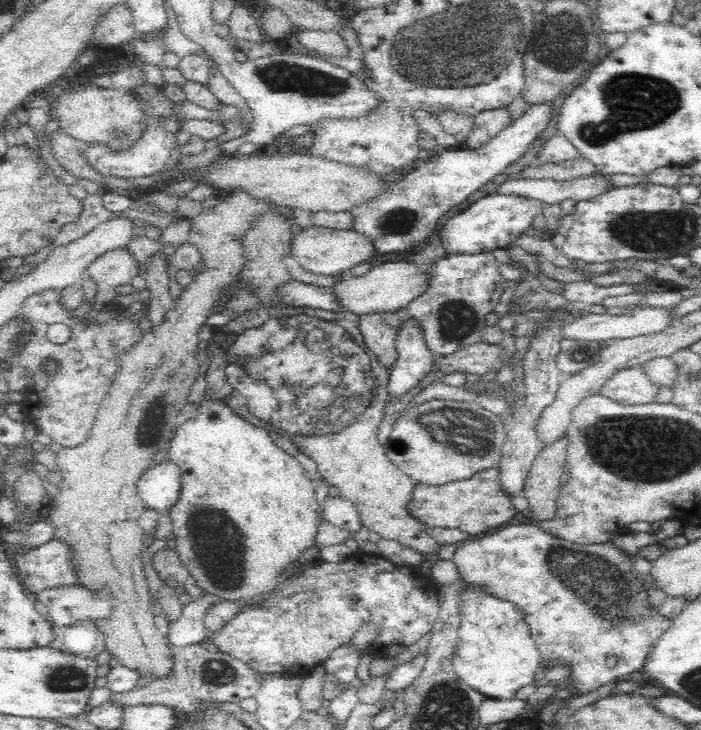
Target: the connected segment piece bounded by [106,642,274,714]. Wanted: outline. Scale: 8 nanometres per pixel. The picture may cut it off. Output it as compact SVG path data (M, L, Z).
M202 642L196 646L185 646L173 654L174 674L164 680L154 680L149 686L135 688L128 692L113 693L106 703L114 707L162 705L173 710L200 714L204 703L238 703L244 698L254 697L262 688L262 682L272 674L258 673L242 661L238 666L230 668L228 663L220 663L214 668L212 652L203 647Z

